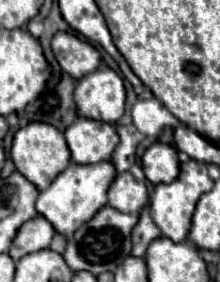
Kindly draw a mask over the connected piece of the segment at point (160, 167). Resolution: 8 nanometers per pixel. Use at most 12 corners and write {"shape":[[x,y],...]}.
{"shape":[[153,143],[143,155],[151,183],[179,175],[177,149]]}

